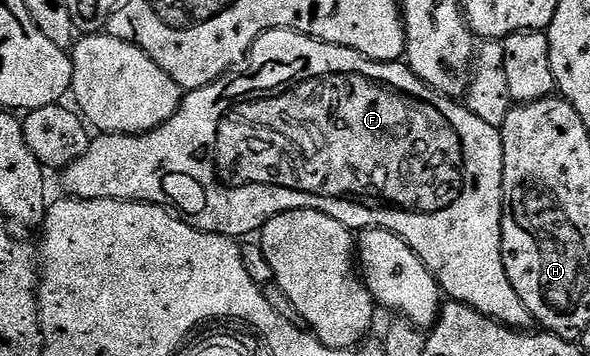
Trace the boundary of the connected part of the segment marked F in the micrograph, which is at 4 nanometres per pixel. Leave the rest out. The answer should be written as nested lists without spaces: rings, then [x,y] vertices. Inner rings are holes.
[[[268,30],[261,37],[256,39],[252,49],[249,50],[247,58],[244,59],[242,65],[235,72],[229,72],[218,81],[212,82],[209,86],[203,86],[197,90],[187,91],[183,95],[180,102],[178,112],[174,112],[174,116],[170,116],[170,120],[166,120],[158,128],[147,130],[145,134],[109,134],[101,133],[99,136],[93,137],[92,143],[86,148],[86,152],[82,152],[82,156],[78,156],[78,160],[74,160],[74,164],[70,164],[63,172],[64,186],[69,195],[74,198],[85,198],[86,200],[98,200],[99,198],[117,198],[123,202],[153,202],[156,206],[171,208],[173,211],[179,212],[184,221],[188,222],[196,230],[204,230],[207,234],[224,234],[228,238],[237,240],[243,239],[245,236],[255,235],[264,229],[270,219],[279,214],[285,214],[291,210],[317,210],[326,216],[330,216],[334,220],[338,220],[338,224],[342,224],[345,228],[353,232],[363,232],[365,230],[389,230],[406,243],[411,250],[424,261],[425,266],[436,276],[436,282],[439,284],[441,291],[451,301],[461,302],[470,308],[474,308],[478,312],[482,312],[488,318],[492,318],[495,322],[500,322],[503,326],[510,326],[514,330],[531,331],[534,326],[534,319],[530,308],[526,308],[526,304],[522,304],[522,296],[518,296],[518,292],[514,292],[514,284],[510,284],[510,276],[506,276],[506,268],[502,260],[502,232],[504,231],[504,211],[506,203],[504,200],[504,145],[500,139],[500,130],[497,127],[486,124],[486,120],[478,120],[478,116],[474,116],[474,112],[470,112],[467,105],[461,104],[457,99],[448,97],[447,94],[439,94],[437,90],[433,90],[431,86],[420,79],[420,77],[412,71],[411,66],[403,61],[398,62],[372,62],[368,58],[364,58],[358,52],[354,52],[345,46],[335,46],[329,42],[320,42],[317,38],[311,38],[309,34],[300,34],[296,30]]]

